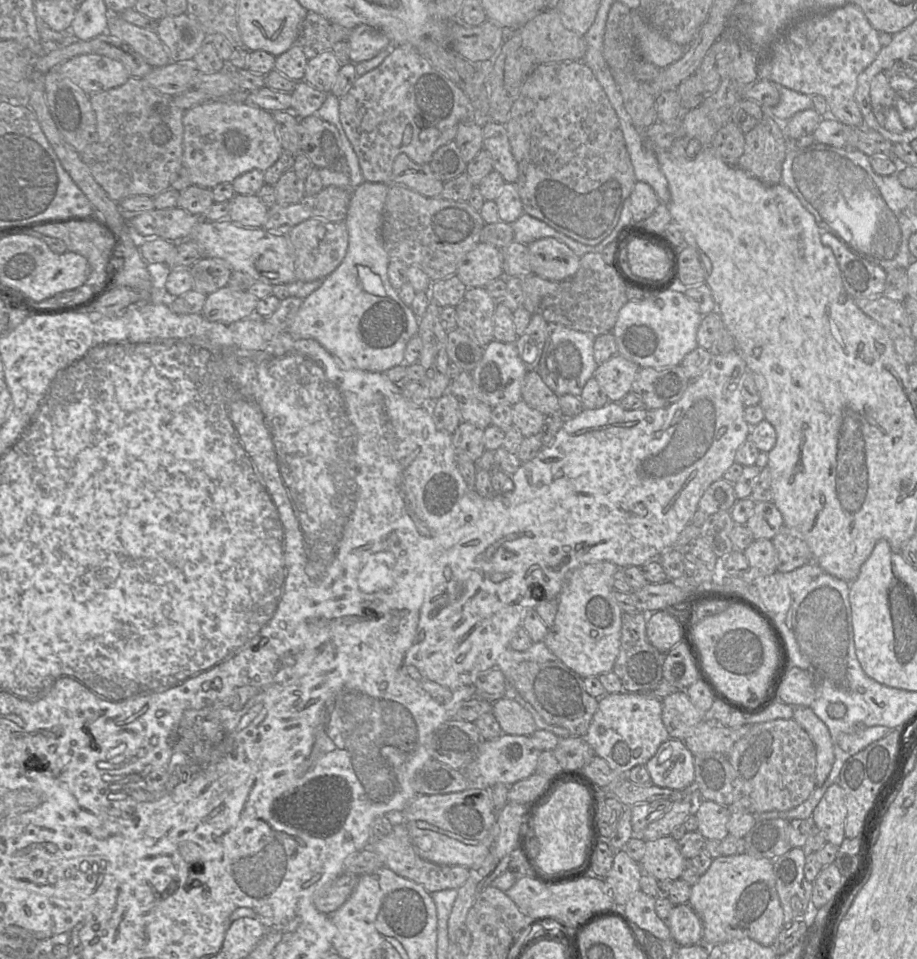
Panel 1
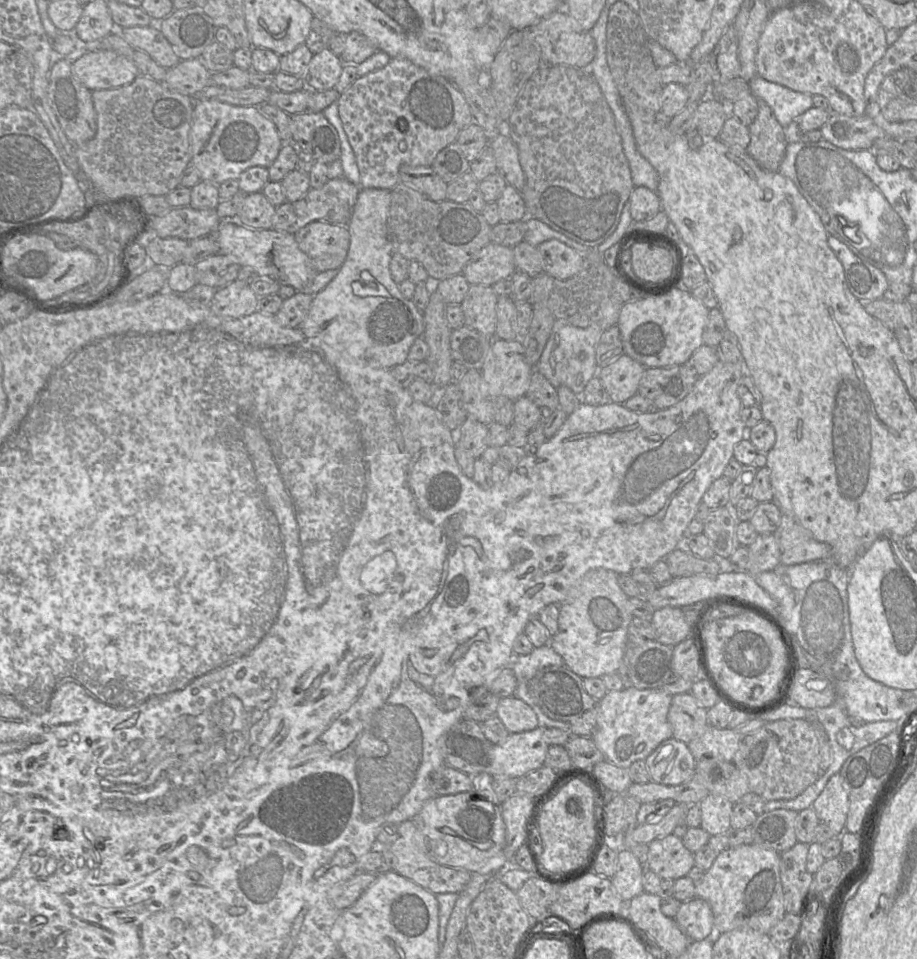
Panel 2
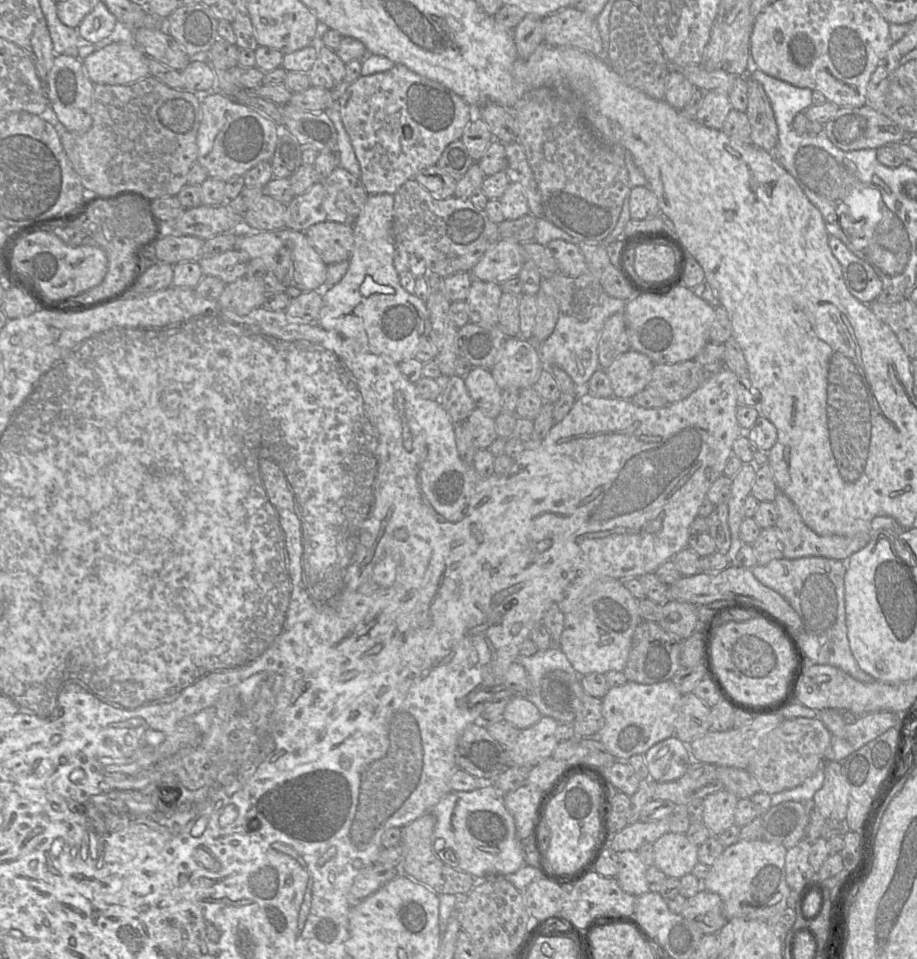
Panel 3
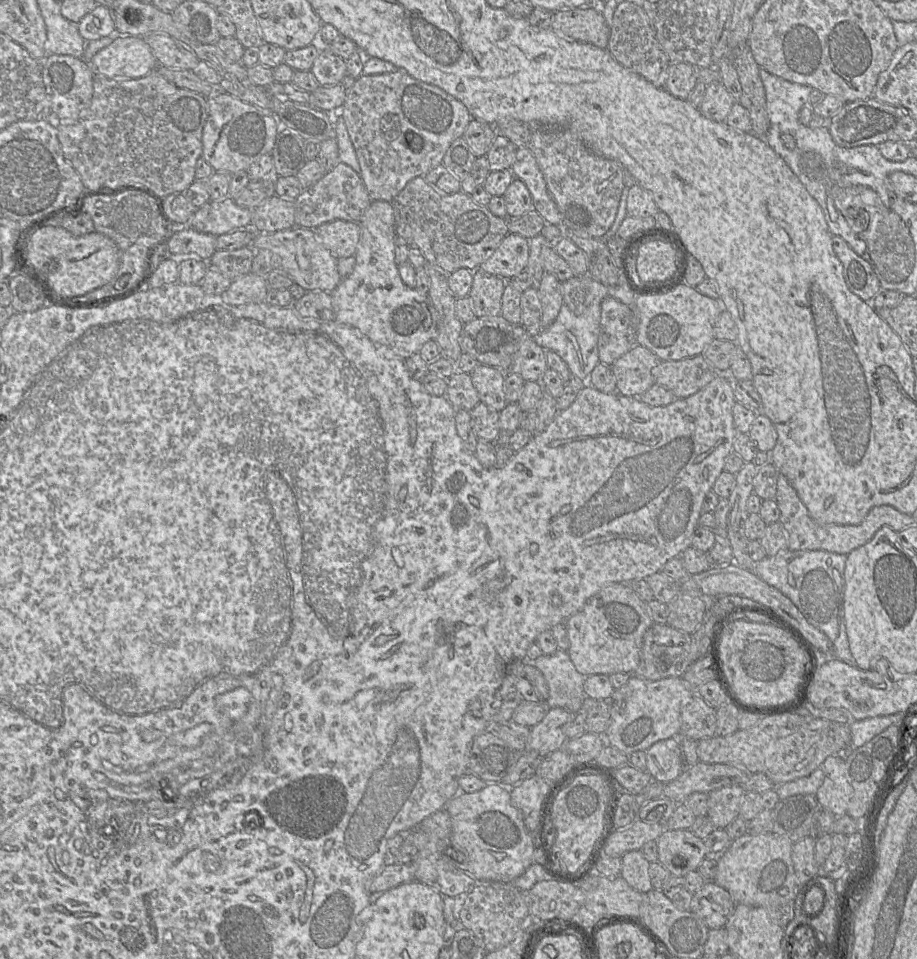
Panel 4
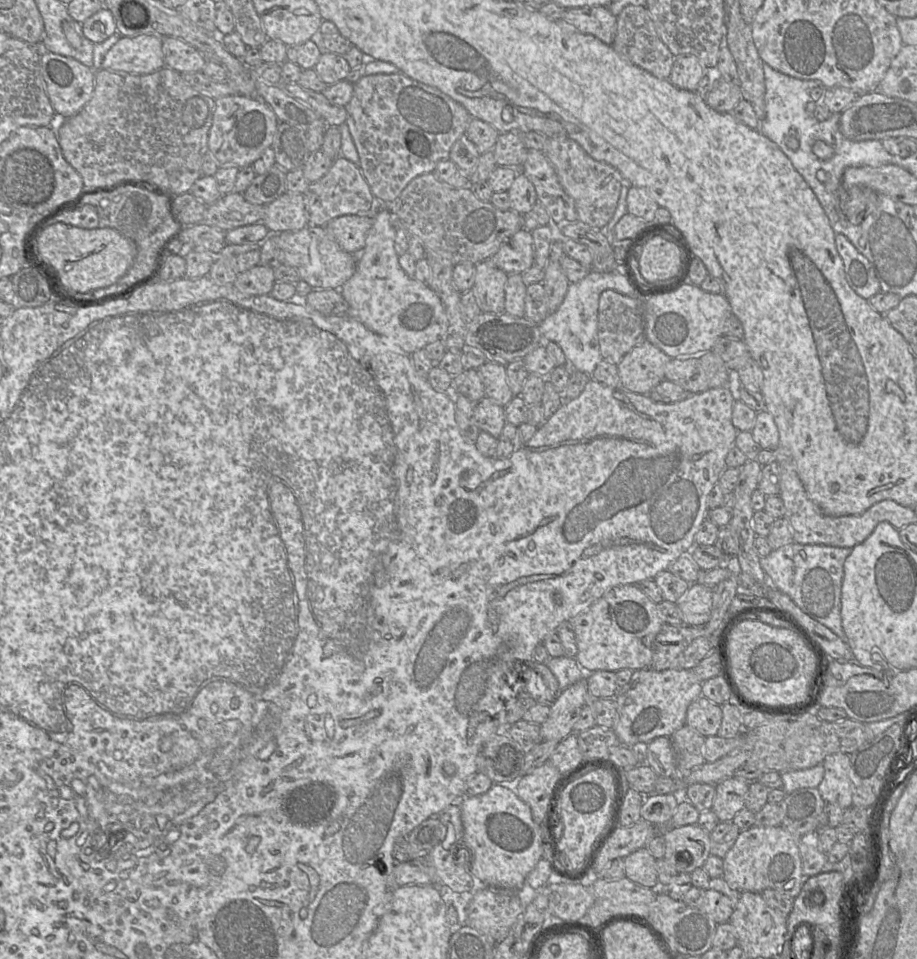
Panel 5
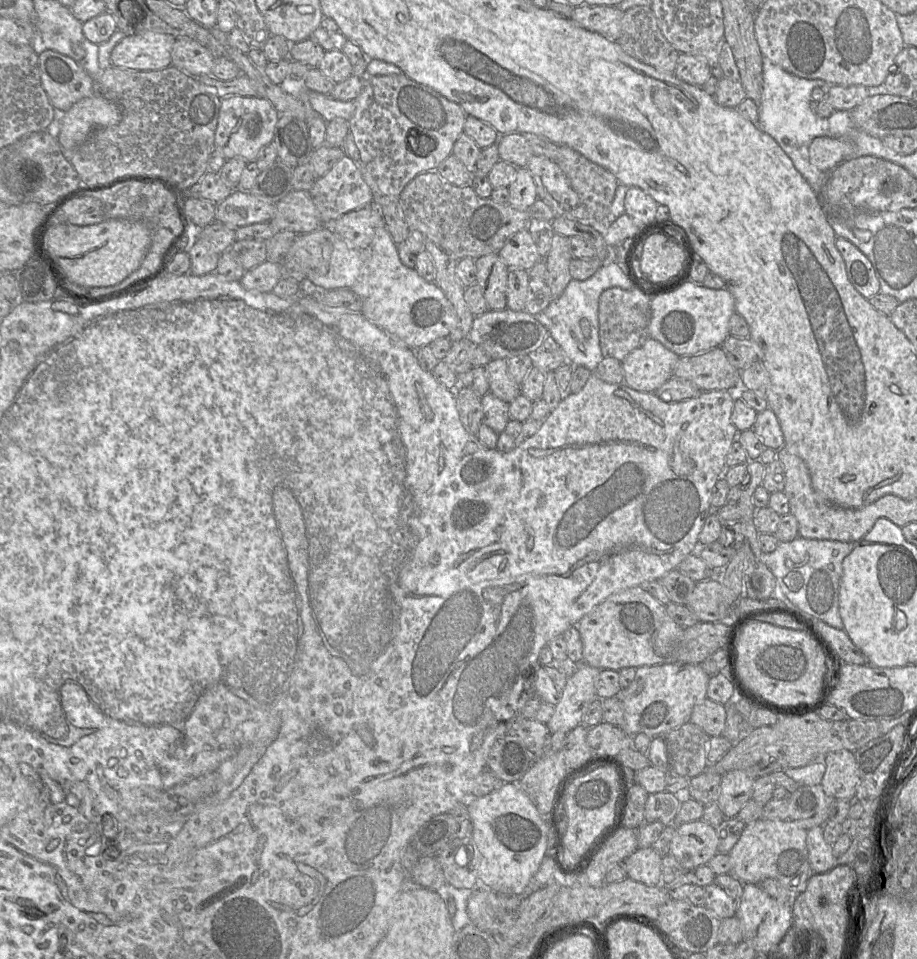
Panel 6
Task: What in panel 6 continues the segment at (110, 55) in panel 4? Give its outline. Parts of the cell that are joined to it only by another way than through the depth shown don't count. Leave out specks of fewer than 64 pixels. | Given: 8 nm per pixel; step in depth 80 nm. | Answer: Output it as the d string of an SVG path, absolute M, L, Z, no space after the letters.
M156 31L126 35L111 52L112 66L141 71L172 65L175 36Z

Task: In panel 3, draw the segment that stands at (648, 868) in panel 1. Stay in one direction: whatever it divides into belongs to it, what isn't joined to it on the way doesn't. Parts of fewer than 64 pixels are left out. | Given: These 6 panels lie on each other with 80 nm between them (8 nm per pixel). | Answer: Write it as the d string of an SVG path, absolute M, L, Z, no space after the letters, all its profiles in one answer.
M668 831L654 843L654 865L667 877L681 878L698 862L698 847L684 833Z

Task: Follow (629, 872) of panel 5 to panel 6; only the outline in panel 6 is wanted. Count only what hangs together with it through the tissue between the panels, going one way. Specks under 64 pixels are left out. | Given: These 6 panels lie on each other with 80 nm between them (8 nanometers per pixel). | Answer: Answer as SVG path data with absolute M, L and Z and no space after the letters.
M652 847L637 848L625 864L629 878L646 885L661 884L662 856Z

